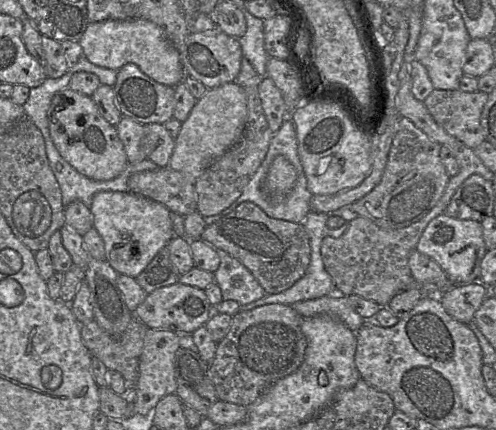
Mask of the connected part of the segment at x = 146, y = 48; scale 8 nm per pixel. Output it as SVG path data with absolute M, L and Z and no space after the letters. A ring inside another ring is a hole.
M145 19L106 20L90 23L78 42L83 56L92 64L119 70L128 63L136 64L140 70L154 81L175 87L186 74L179 51L167 38L164 30Z

